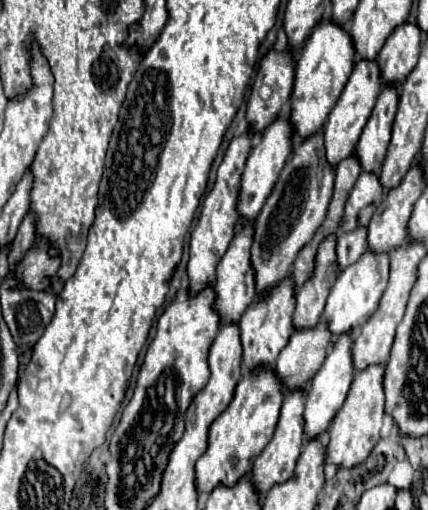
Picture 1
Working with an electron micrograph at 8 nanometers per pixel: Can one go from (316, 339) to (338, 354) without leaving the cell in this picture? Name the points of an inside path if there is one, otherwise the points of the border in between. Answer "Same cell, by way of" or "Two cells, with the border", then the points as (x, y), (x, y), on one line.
Two cells, with the border (307, 388), (311, 379), (323, 364), (332, 339)

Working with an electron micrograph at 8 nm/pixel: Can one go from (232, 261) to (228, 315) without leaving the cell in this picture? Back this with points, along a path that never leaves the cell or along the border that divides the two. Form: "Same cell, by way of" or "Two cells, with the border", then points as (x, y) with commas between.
Same cell, by way of (226, 266)

